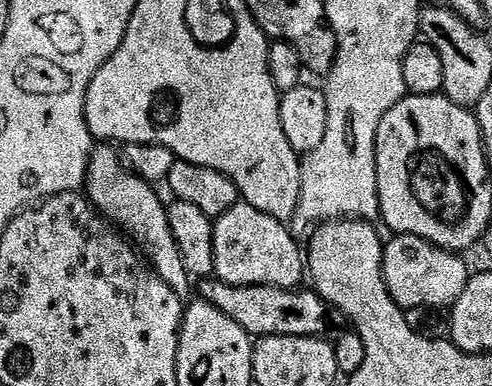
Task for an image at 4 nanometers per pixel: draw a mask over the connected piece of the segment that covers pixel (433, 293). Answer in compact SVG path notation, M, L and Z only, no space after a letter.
M394 235L385 242L382 251L382 271L386 289L403 311L412 307L446 309L460 299L460 291L469 283L471 270L466 270L463 258L448 249L441 249L419 237Z

